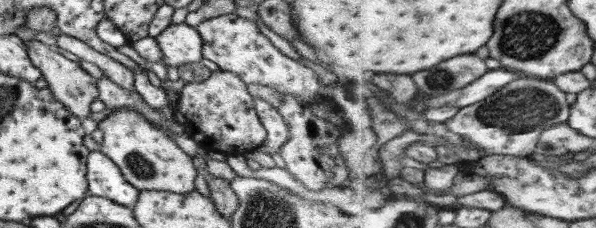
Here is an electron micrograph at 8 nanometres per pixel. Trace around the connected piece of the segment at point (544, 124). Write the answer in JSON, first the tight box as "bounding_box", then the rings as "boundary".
{"bounding_box":[445,77,571,157],"boundary":[[[522,77],[506,85],[482,103],[462,108],[445,125],[482,149],[485,155],[529,157],[536,152],[543,131],[569,121],[571,104],[567,93],[542,78]]]}

